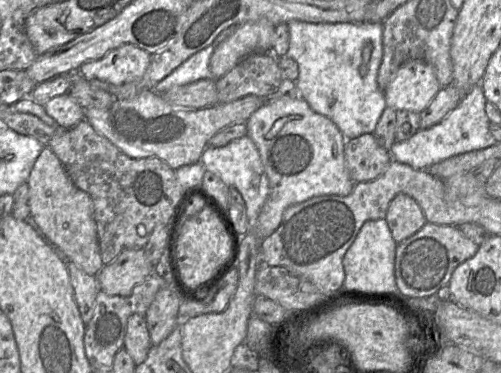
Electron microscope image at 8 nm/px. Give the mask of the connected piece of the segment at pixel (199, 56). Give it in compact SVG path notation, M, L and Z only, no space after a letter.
M231 26L223 30L209 46L190 56L167 77L157 83L154 90L159 94L164 94L174 86L182 86L202 79L211 79L210 58L217 46L228 38L237 27Z

